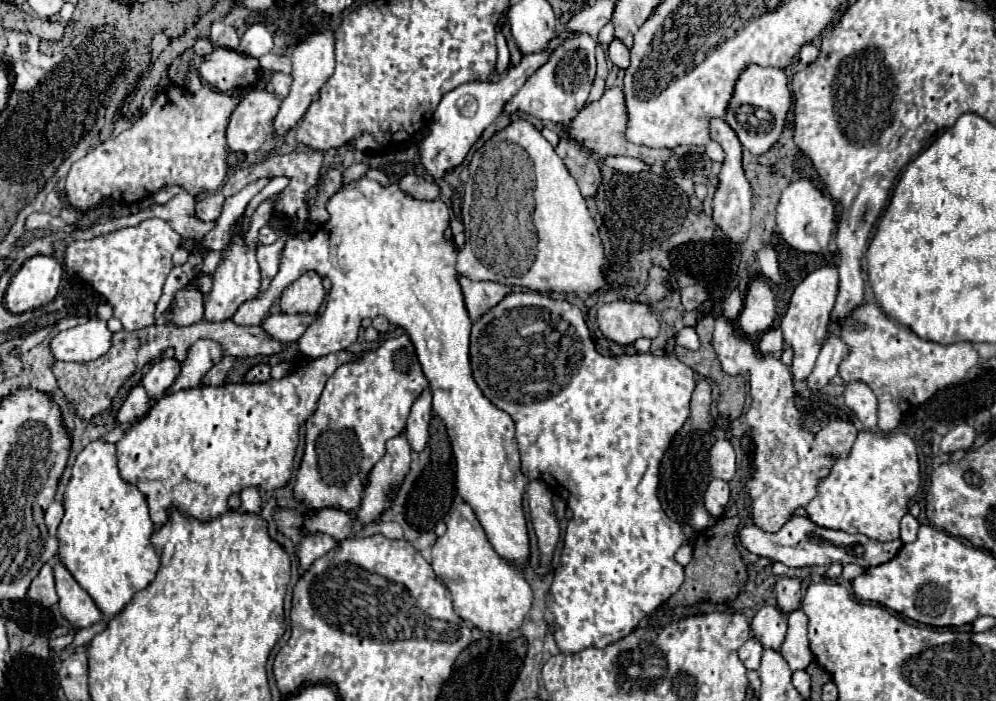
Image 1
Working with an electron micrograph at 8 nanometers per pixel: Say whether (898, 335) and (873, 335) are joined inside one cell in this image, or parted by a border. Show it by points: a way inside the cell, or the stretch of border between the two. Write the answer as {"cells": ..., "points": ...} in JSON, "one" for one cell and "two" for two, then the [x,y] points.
{"cells":"one","points":[[904,336],[904,345],[889,351]]}

